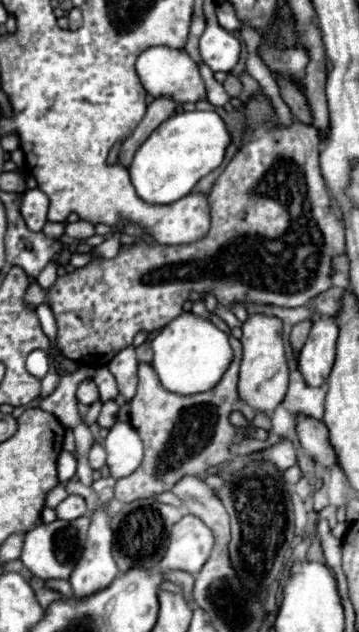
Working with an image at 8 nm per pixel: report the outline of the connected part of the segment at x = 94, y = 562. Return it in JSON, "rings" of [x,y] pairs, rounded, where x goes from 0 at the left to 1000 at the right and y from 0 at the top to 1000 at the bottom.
{"rings":[[[270,802],[270,805],[253,809],[248,818],[253,818],[253,828],[248,828],[248,840],[242,840],[231,875],[226,875],[203,907],[192,910],[192,922],[198,922],[198,932],[203,932],[209,945],[253,941],[253,935],[287,932],[287,929],[298,929],[298,922],[309,922],[309,916],[320,916],[320,910],[331,910],[331,900],[326,900],[315,875],[309,875],[315,837],[304,831],[304,812],[287,802]]]}

